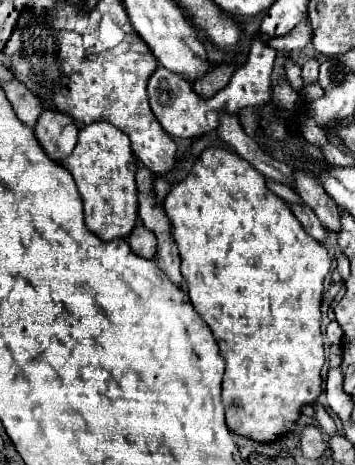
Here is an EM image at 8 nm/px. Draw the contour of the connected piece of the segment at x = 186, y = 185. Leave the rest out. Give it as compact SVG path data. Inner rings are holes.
M210 148L204 150L202 156L198 158L198 162L194 164L192 172L188 174L188 178L184 182L180 182L178 186L172 188L172 192L166 196L164 200L164 208L166 214L172 220L172 234L176 238L178 250L180 250L180 258L182 258L182 276L186 280L188 286L188 294L192 300L192 306L196 308L196 312L202 316L202 320L208 324L208 328L212 330L216 344L220 346L220 352L226 360L226 372L224 372L224 384L222 384L222 402L226 408L226 424L234 434L246 436L254 442L262 442L262 444L270 444L276 442L288 434L294 432L302 408L306 404L314 404L322 392L322 376L320 370L324 366L324 340L322 340L322 332L320 332L320 304L322 304L322 292L324 292L324 280L330 272L330 256L326 252L326 248L310 238L306 234L306 230L302 230L302 224L294 218L294 214L290 214L286 210L286 202L278 196L274 196L272 192L268 192L262 174L258 174L258 170L254 170L246 160L238 158L238 154L228 152L224 148Z

